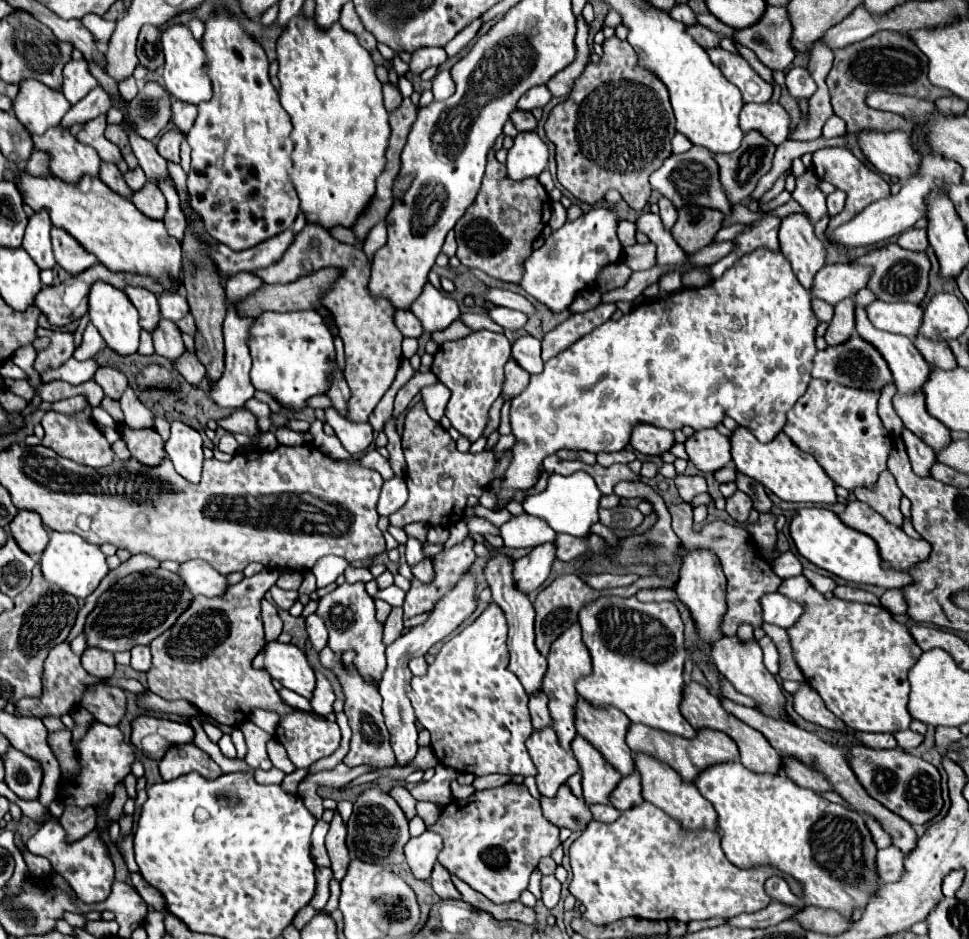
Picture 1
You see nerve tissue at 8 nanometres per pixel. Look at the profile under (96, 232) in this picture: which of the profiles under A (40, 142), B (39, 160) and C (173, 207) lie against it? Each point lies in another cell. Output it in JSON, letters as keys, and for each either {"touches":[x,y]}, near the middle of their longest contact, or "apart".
{"A":{"touches":[68,182]},"B":{"touches":[34,174]},"C":{"touches":[169,234]}}

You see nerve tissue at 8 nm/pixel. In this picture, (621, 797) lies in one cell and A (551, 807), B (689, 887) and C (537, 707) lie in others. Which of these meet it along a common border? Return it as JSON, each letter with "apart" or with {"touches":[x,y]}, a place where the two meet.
{"A":"apart","B":{"touches":[632,808]},"C":"apart"}

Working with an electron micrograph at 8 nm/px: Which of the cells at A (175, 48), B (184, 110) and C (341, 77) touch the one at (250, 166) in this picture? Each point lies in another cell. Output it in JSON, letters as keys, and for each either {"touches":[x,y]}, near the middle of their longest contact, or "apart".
{"A":{"touches":[207,74]},"B":{"touches":[193,121]},"C":{"touches":[291,151]}}

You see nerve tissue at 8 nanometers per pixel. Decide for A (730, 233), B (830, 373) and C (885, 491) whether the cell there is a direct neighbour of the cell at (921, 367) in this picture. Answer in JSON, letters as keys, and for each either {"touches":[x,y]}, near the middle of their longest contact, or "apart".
{"A":"apart","B":{"touches":[879,354]},"C":"apart"}

